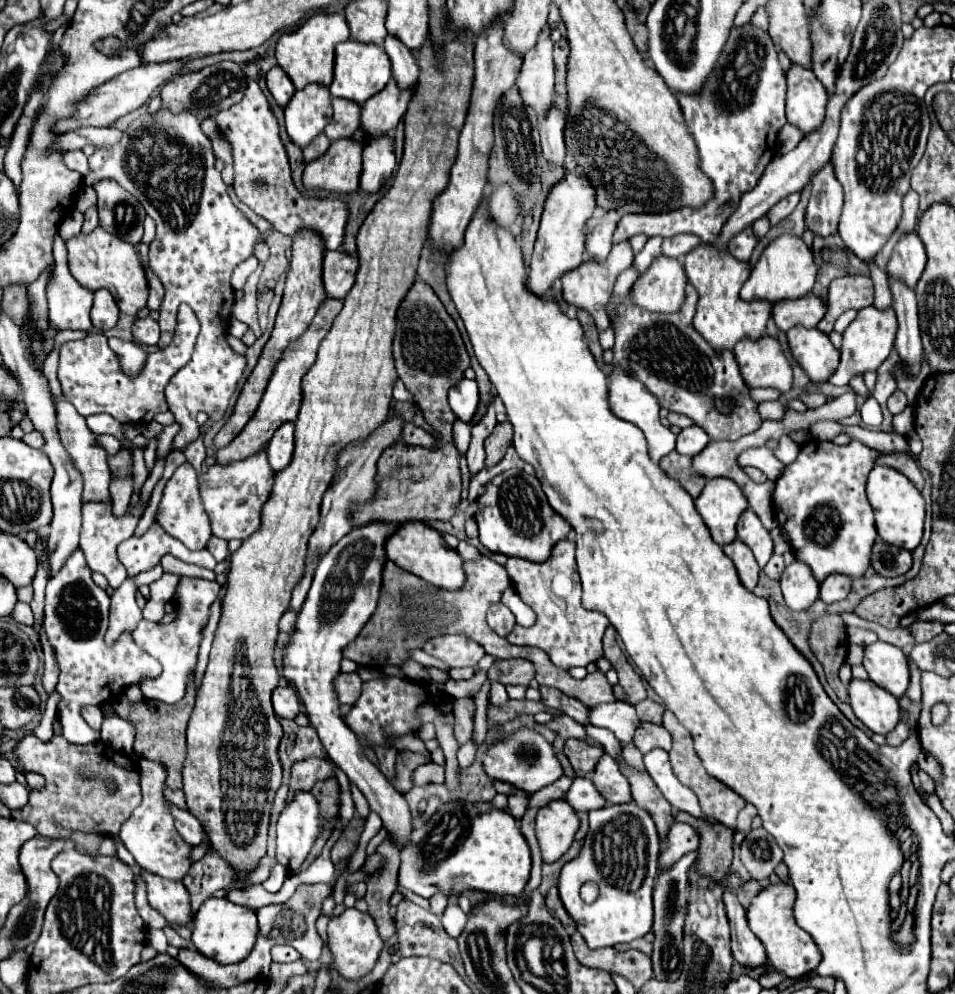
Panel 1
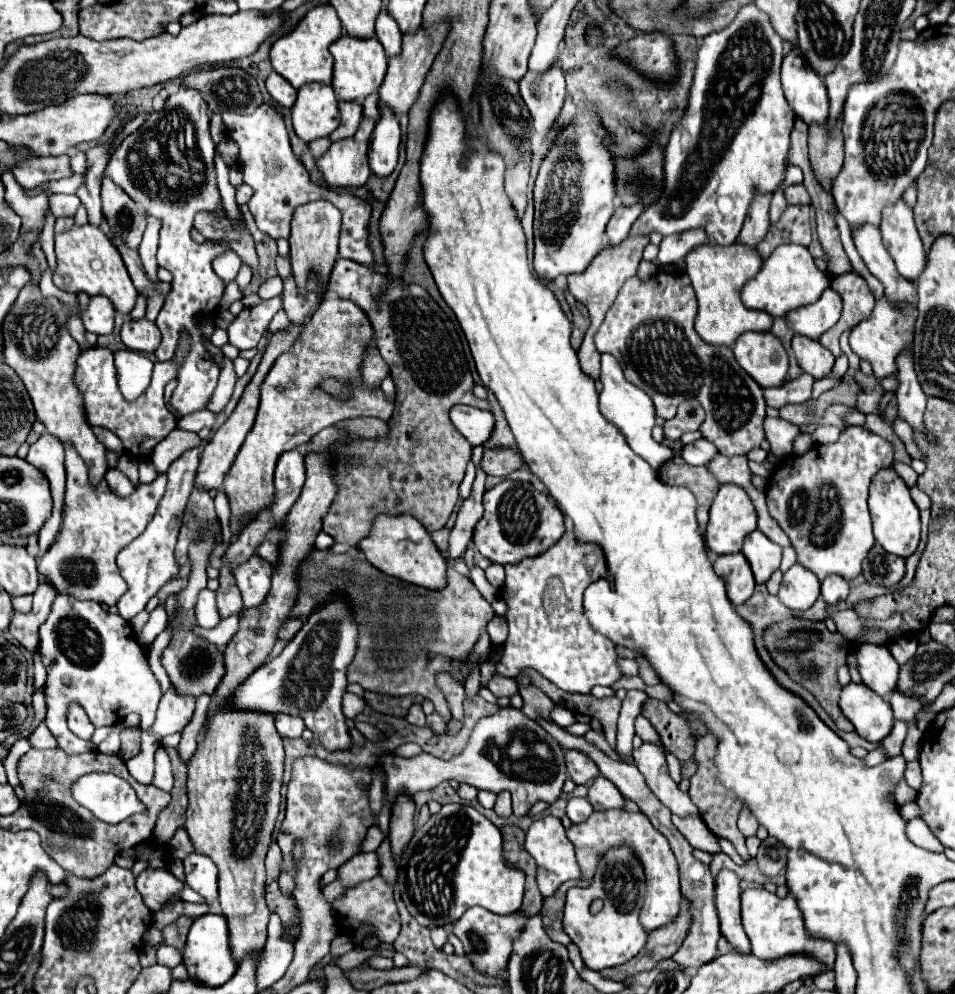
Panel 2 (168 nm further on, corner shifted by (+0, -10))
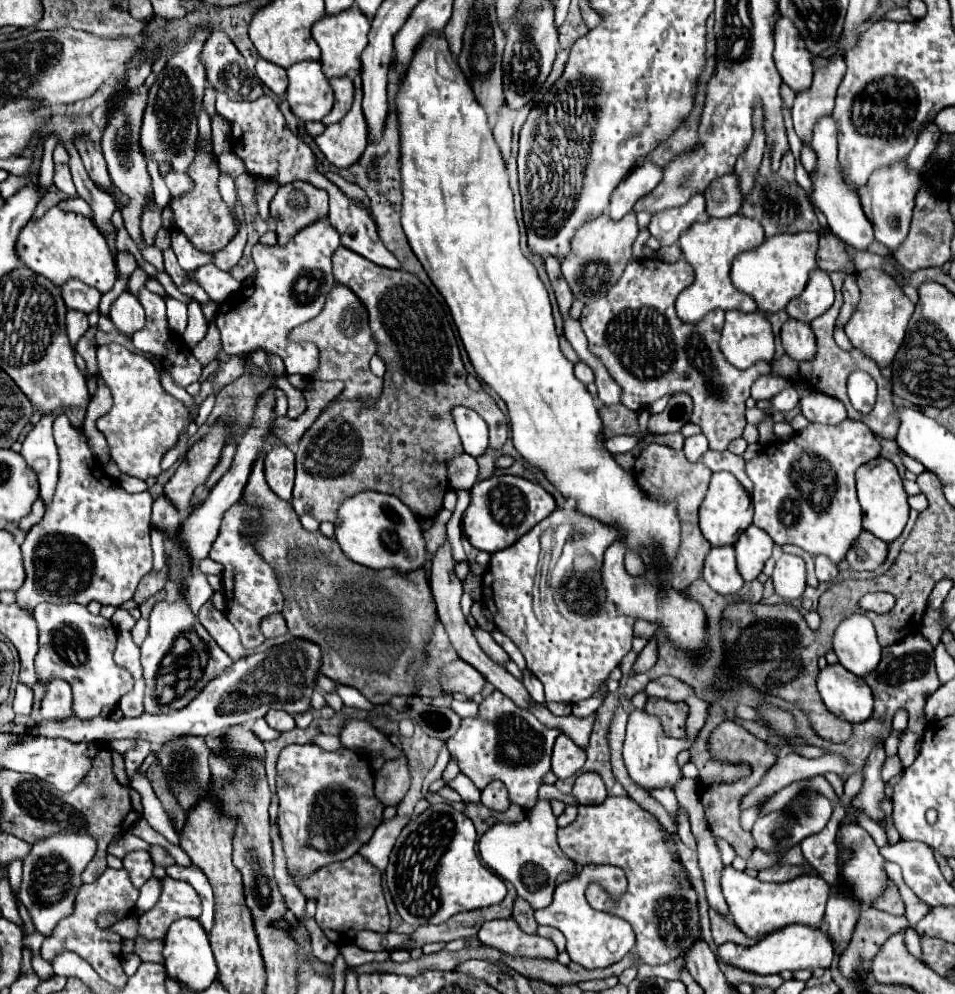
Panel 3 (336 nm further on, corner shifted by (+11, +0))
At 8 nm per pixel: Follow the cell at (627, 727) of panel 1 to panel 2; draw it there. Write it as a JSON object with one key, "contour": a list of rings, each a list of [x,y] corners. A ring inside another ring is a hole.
{"contour":[[[559,705],[554,706],[550,717],[561,727],[568,727],[576,722],[575,714],[571,710]]]}

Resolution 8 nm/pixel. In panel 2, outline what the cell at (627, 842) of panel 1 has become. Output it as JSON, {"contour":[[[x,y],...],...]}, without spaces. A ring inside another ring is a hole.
{"contour":[[[617,848],[613,852],[607,852],[607,858],[599,862],[591,886],[569,888],[563,930],[579,948],[581,958],[589,970],[601,972],[603,968],[625,964],[643,950],[647,942],[647,932],[639,924],[639,908],[643,906],[643,896],[645,896],[643,866],[635,860],[635,856],[631,856],[629,848]],[[595,898],[601,898],[605,902],[599,914],[589,912],[589,906]]]}

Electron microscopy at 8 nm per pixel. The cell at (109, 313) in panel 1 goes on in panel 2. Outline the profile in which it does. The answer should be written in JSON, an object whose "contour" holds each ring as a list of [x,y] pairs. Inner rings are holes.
{"contour":[[[91,296],[87,308],[81,314],[83,326],[93,334],[111,334],[113,332],[115,308],[107,296]]]}

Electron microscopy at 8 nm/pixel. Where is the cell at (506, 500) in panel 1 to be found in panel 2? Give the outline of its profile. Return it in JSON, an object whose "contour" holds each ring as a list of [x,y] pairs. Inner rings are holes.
{"contour":[[[503,480],[483,496],[485,514],[475,526],[473,542],[477,550],[495,564],[517,564],[551,548],[563,534],[563,514],[545,492],[533,488],[531,482]]]}

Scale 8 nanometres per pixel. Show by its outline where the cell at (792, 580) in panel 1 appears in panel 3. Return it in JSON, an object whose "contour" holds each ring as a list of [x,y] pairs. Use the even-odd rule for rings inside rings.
{"contour":[[[780,554],[772,574],[774,590],[786,602],[798,600],[806,588],[806,566],[800,556],[794,554]]]}

